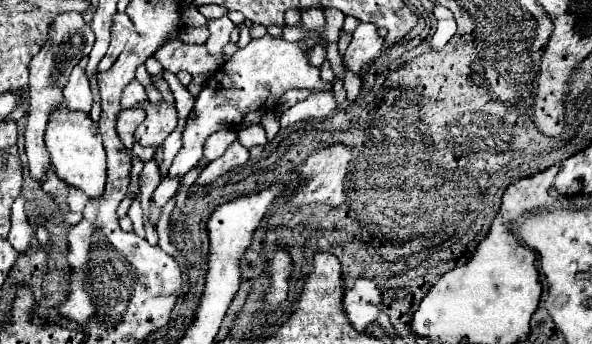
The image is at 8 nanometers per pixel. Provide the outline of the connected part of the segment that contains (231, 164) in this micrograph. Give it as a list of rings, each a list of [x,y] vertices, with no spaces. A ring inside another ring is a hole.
[[[234,141],[234,143],[226,149],[226,153],[224,153],[222,157],[218,157],[218,159],[212,161],[212,163],[208,163],[208,167],[200,173],[200,177],[196,179],[196,183],[190,187],[188,195],[196,193],[198,187],[214,181],[216,177],[220,177],[220,175],[224,175],[224,173],[228,173],[228,171],[232,171],[232,169],[242,167],[246,161],[248,161],[248,149],[246,149],[244,145],[240,145],[240,141]]]

